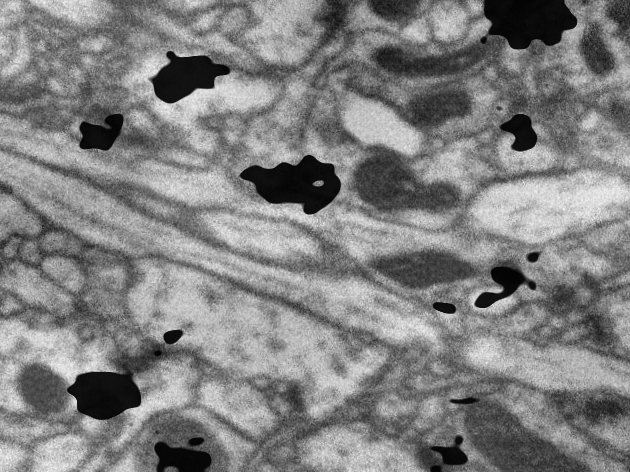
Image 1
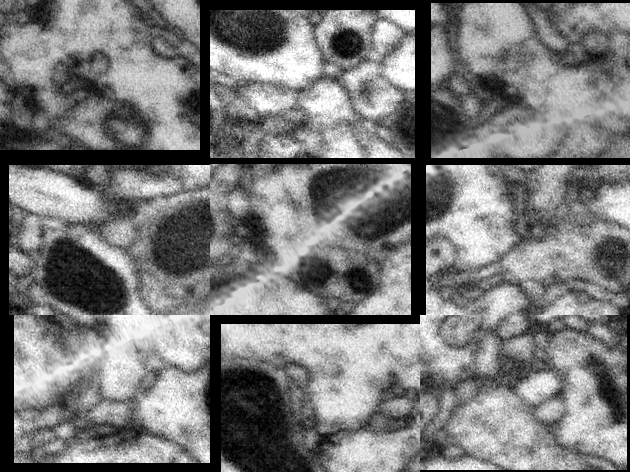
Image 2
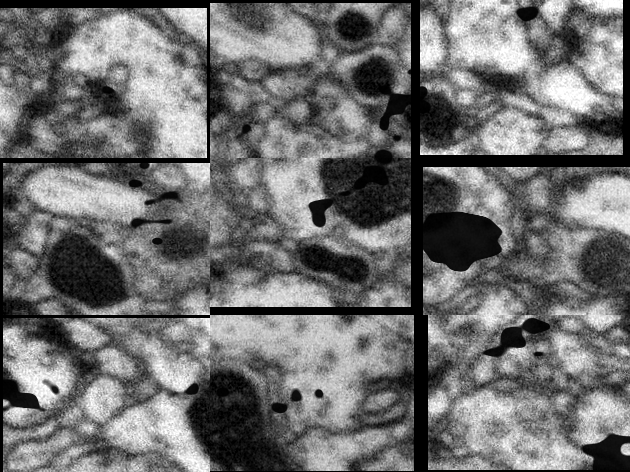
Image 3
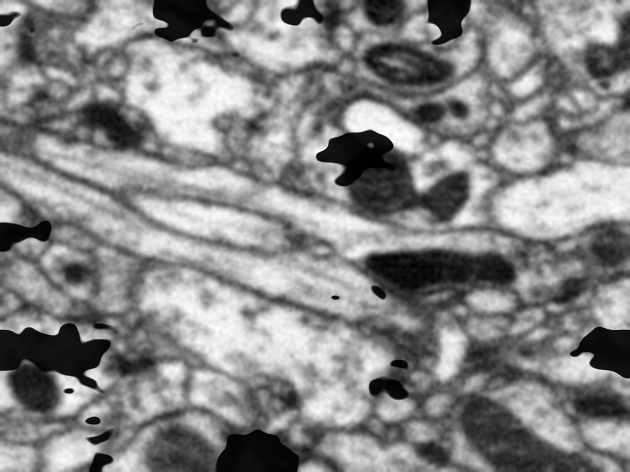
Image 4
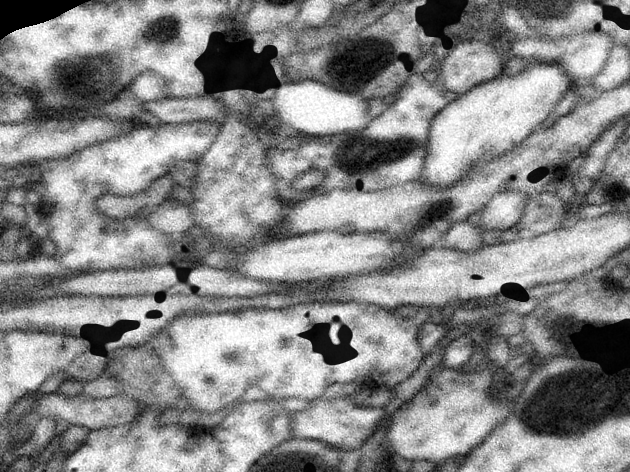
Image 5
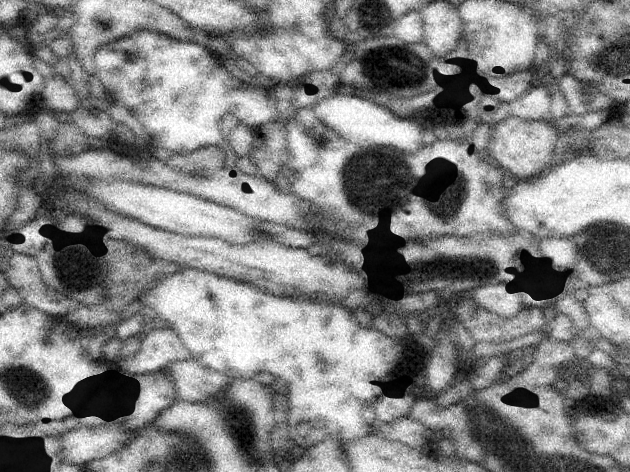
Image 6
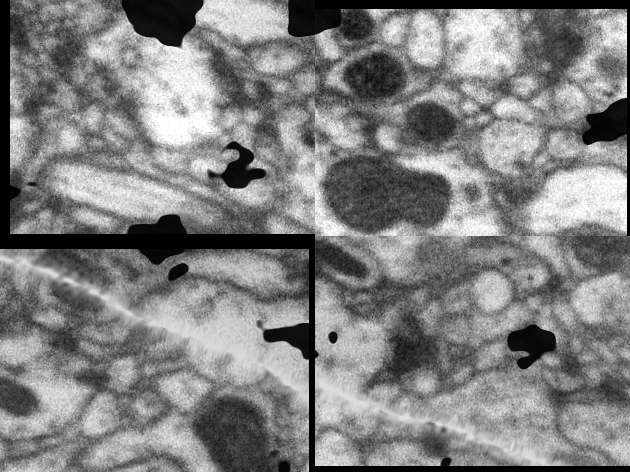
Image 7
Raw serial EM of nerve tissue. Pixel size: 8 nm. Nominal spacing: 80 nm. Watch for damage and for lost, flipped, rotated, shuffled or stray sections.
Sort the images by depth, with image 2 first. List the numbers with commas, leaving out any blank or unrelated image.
2, 3, 7, 6, 4, 1, 5

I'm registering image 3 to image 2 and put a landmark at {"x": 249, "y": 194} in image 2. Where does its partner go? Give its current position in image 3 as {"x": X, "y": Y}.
{"x": 255, "y": 176}

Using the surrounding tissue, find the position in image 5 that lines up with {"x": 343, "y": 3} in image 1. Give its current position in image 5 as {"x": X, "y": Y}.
{"x": 235, "y": 16}

